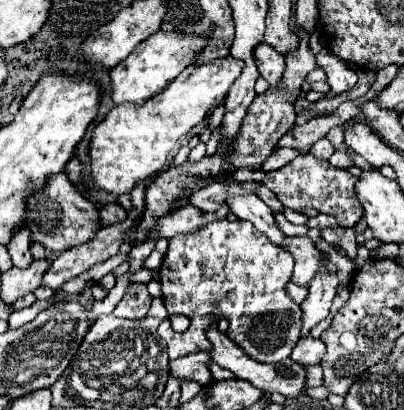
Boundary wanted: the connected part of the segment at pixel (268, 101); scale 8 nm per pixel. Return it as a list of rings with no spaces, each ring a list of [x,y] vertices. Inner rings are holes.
[[[303,29],[295,31],[299,37],[299,47],[297,53],[289,53],[289,57],[285,57],[285,73],[281,77],[281,85],[269,87],[263,95],[257,95],[245,115],[245,121],[241,125],[241,133],[235,141],[235,155],[233,161],[237,167],[255,167],[259,169],[263,165],[263,161],[273,153],[273,147],[277,147],[277,141],[293,127],[297,111],[295,111],[295,101],[299,97],[301,91],[301,83],[305,79],[305,75],[313,69],[317,69],[317,59],[309,49],[309,33]]]

